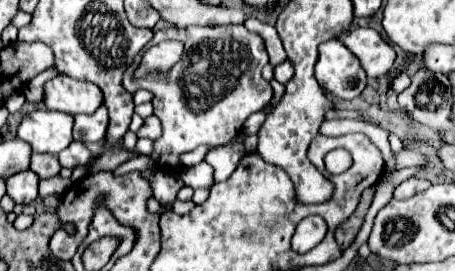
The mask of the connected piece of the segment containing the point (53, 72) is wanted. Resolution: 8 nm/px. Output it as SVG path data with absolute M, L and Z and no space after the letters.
M55 67L48 68L47 70L41 72L35 80L31 80L27 84L27 88L23 88L23 94L27 98L27 102L41 102L43 100L43 84L49 80L49 78L54 78L59 75Z

